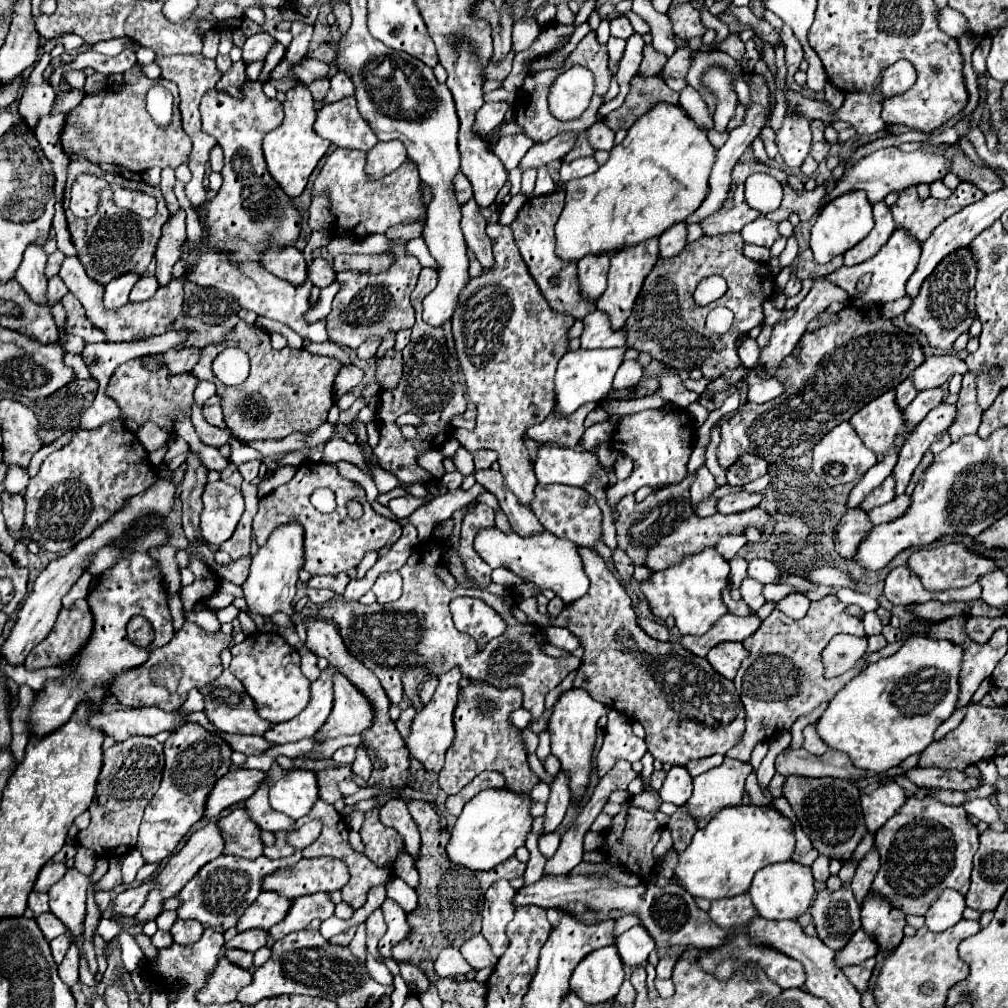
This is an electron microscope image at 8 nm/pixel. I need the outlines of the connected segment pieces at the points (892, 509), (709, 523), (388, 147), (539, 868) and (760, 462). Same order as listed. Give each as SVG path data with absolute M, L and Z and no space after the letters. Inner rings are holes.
M903 494L903 496L897 496L895 500L883 504L883 506L877 506L869 512L869 520L873 524L883 524L883 522L891 522L891 520L897 520L899 516L903 516L903 512L907 512L907 508L911 506L911 496L909 494Z
M759 506L751 508L751 510L745 510L745 512L739 512L739 514L729 514L729 516L723 516L721 512L717 512L709 518L699 518L699 516L693 514L689 520L679 524L679 528L675 528L675 532L665 536L655 548L649 550L645 566L649 566L651 570L669 568L671 564L679 564L679 560L683 560L687 556L703 552L703 548L713 548L723 536L745 534L745 530L751 528L751 526L757 528L757 530L763 530L769 524L769 520L771 520L771 516L767 516L767 512L763 512L763 508L759 508Z
M391 140L391 142L379 142L375 148L367 152L367 174L381 178L397 170L407 160L407 150L403 148L403 142Z
M531 832L531 836L527 838L525 848L529 850L531 858L529 858L529 862L527 862L527 870L525 870L525 876L523 876L523 880L525 880L523 886L533 884L535 880L539 880L539 878L543 876L543 868L545 868L545 862L547 862L547 858L545 858L545 856L539 852L539 848L537 848L537 836L535 836L533 832Z
M743 454L729 470L727 470L727 482L731 486L745 486L759 476L767 472L767 462L753 454Z

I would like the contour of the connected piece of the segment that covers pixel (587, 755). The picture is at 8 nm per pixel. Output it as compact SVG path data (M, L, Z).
M571 688L563 692L551 712L549 718L549 732L551 732L551 754L559 758L561 768L571 774L571 792L573 798L581 798L587 784L589 784L589 772L591 772L591 754L595 746L597 736L597 720L607 714L609 708L605 704L599 704L597 700L591 700L583 688Z

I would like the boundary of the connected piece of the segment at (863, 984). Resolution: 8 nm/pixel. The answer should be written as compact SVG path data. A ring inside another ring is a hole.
M865 960L863 964L845 966L845 968L843 968L843 974L845 974L847 980L857 988L859 994L863 994L863 992L869 988L869 978L871 978L873 966L875 966L875 960Z

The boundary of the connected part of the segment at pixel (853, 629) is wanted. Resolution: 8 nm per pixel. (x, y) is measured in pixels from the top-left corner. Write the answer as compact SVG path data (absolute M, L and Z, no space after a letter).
M833 595L811 602L807 614L801 620L785 616L781 610L773 610L769 618L761 624L759 632L749 636L743 646L749 650L749 658L741 664L735 676L735 688L745 706L745 734L727 756L749 762L749 756L757 742L769 742L779 732L785 732L793 722L829 702L849 680L825 680L821 650L831 640L833 634L853 634L865 636L863 622L847 616L845 606Z

